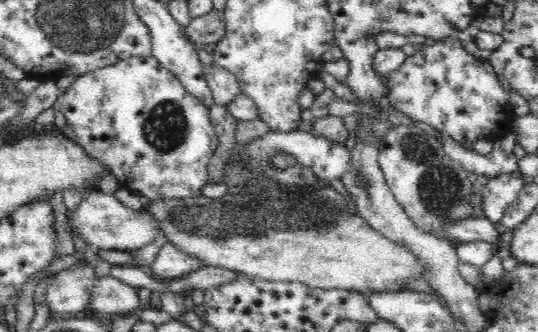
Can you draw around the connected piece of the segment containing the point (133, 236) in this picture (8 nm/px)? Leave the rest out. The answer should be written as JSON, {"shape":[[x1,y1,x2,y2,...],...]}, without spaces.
{"shape":[[96,191,83,196,73,214,68,214,69,223,76,227,84,241,95,250,122,250,132,251,148,245,160,236,164,237,162,228,159,227,155,217,144,207,137,211,126,207,115,194]]}

